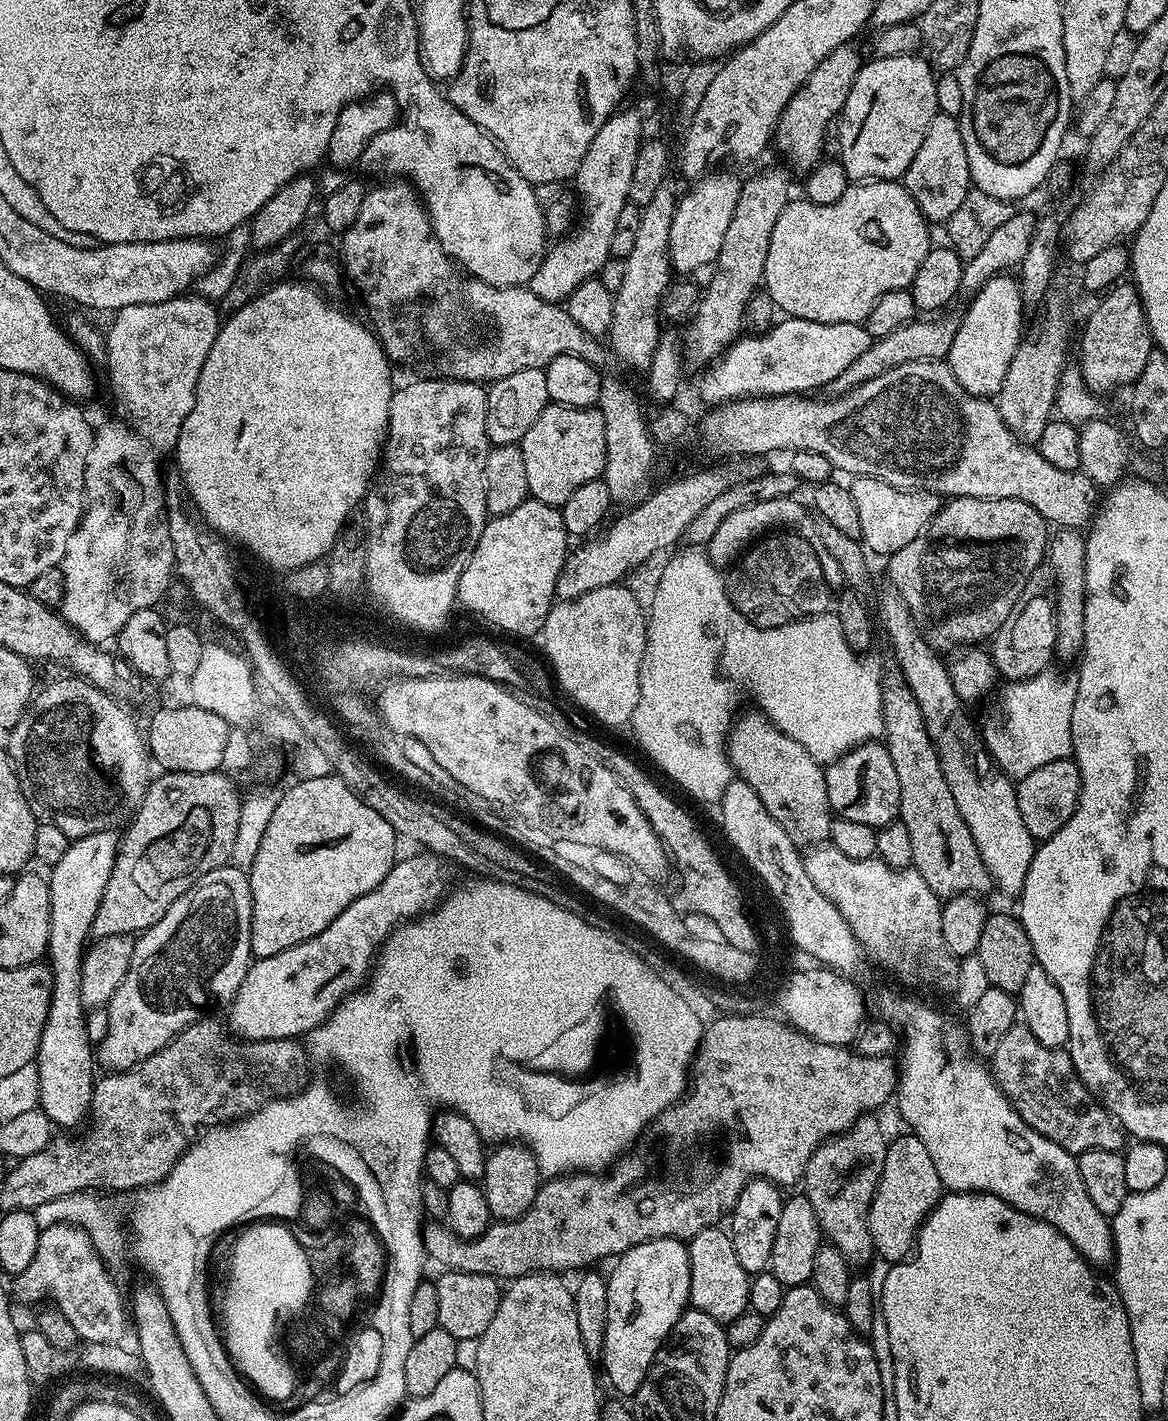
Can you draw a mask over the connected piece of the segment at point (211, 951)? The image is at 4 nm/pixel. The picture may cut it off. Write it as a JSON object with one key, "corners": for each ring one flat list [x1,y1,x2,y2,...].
{"corners":[[235,866,216,868,214,871,205,874,192,889,186,894,182,894,182,898,178,898,178,902,174,902,174,906,170,906,170,910,166,910,166,914,162,914,162,918,158,918,158,922,154,926,150,926,145,932,139,933,134,940,136,949,132,955,130,970,126,970,126,978,122,978,122,986,118,986,118,990,114,990,110,1002,106,1005,108,1009,108,1029,106,1030,106,1038,102,1038,102,1042,98,1046,100,1064,104,1067,104,1070,124,1072,128,1068,142,1063,146,1058,150,1058,150,1054,162,1050,162,1046,169,1044,183,1028,187,1028,189,1024,193,1024,198,1019,207,1017,211,1013,208,1012,211,1008,216,1008,219,1004,224,1004,223,1006,231,1005,232,1000,238,994,238,986,242,986,242,978,246,978,248,966,254,959,252,943,250,942,251,933,252,891,248,881,248,872]]}

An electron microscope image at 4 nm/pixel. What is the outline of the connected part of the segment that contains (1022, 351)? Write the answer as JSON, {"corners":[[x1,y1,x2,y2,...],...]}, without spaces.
{"corners":[[1050,291,1042,303,1042,310,1040,321,1023,335,1014,358,1010,358,1010,370,1006,370,1006,378,994,397,1002,422,1006,422,1009,430,1029,446,1040,441,1042,430,1046,430,1049,420,1053,419,1060,375,1069,363,1068,335,1072,332,1068,300,1062,293]]}

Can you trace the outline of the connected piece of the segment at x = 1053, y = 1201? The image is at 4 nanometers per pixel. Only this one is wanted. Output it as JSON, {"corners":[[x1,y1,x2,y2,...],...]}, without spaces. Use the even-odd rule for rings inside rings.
{"corners":[[884,992,880,996,880,1012,885,1021,891,1022,893,1025,902,1029,902,1051,898,1056,898,1083,894,1093,894,1105,900,1111,900,1116,909,1124,911,1135,917,1136,922,1142,922,1146,926,1146,926,1151,930,1153,930,1159,934,1161,934,1170,938,1170,938,1178,941,1185,949,1193,953,1192,985,1192,986,1194,994,1194,998,1198,1002,1198,1002,1202,1006,1202,1010,1206,1014,1206,1018,1210,1022,1210,1026,1214,1030,1214,1039,1220,1045,1220,1050,1226,1054,1226,1054,1230,1058,1230,1066,1238,1070,1238,1070,1242,1078,1249,1084,1259,1093,1266,1101,1266,1100,1264,1111,1265,1114,1260,1114,1249,1112,1247,1112,1225,1109,1217,1102,1214,1102,1210,1098,1210,1098,1206,1094,1206,1094,1202,1090,1202,1090,1194,1086,1194,1086,1185,1082,1183,1082,1174,1078,1174,1078,1166,1076,1165,1076,1156,1071,1152,1062,1150,1062,1146,1058,1146,1054,1142,1050,1142,1050,1138,1046,1138,1042,1134,1038,1134,1038,1130,1031,1128,1027,1122,1020,1117,1012,1108,1012,1104,1004,1096,1004,1092,997,1086,987,1063,981,1062,975,1055,970,1054,970,1045,963,1027,960,1028,948,1016,943,1016,936,1008,931,1008,928,1004,923,1004,920,1000,915,1000,912,996,903,996,900,992]]}

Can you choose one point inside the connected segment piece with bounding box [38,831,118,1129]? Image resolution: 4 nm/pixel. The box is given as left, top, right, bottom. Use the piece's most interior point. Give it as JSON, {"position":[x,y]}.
{"position":[76,883]}

